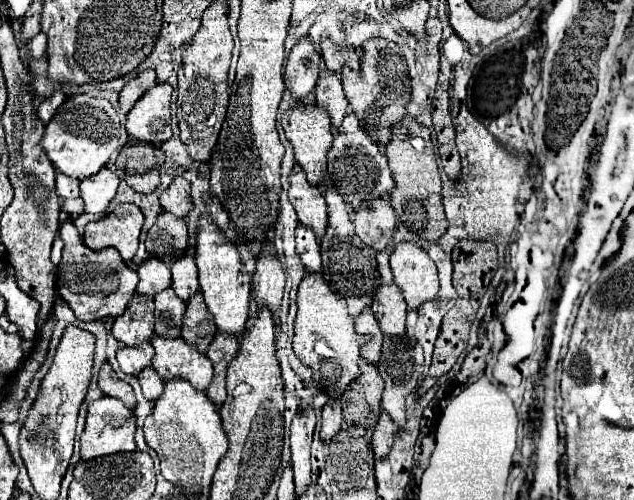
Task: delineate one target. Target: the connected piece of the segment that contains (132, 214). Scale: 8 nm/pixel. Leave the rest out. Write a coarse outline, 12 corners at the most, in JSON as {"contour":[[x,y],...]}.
{"contour":[[121,204],[85,226],[91,250],[117,248],[129,262],[139,244],[143,214]]}

